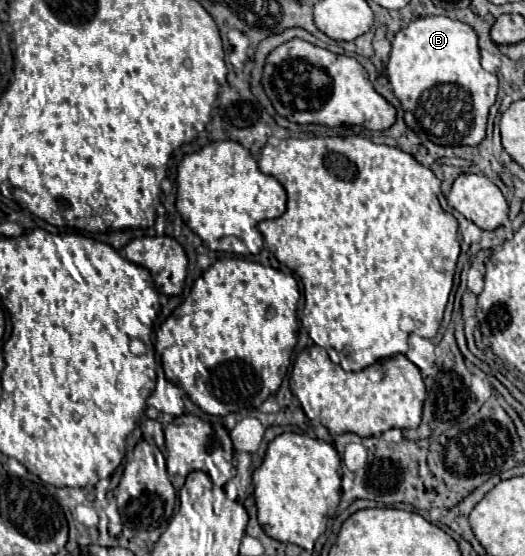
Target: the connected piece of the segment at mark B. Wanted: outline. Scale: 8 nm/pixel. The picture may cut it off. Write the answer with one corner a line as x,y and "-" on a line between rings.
420,17
392,39
388,79
402,103
406,125
436,145
478,145
486,137
488,109
496,101
498,79
480,67
476,31
448,17

